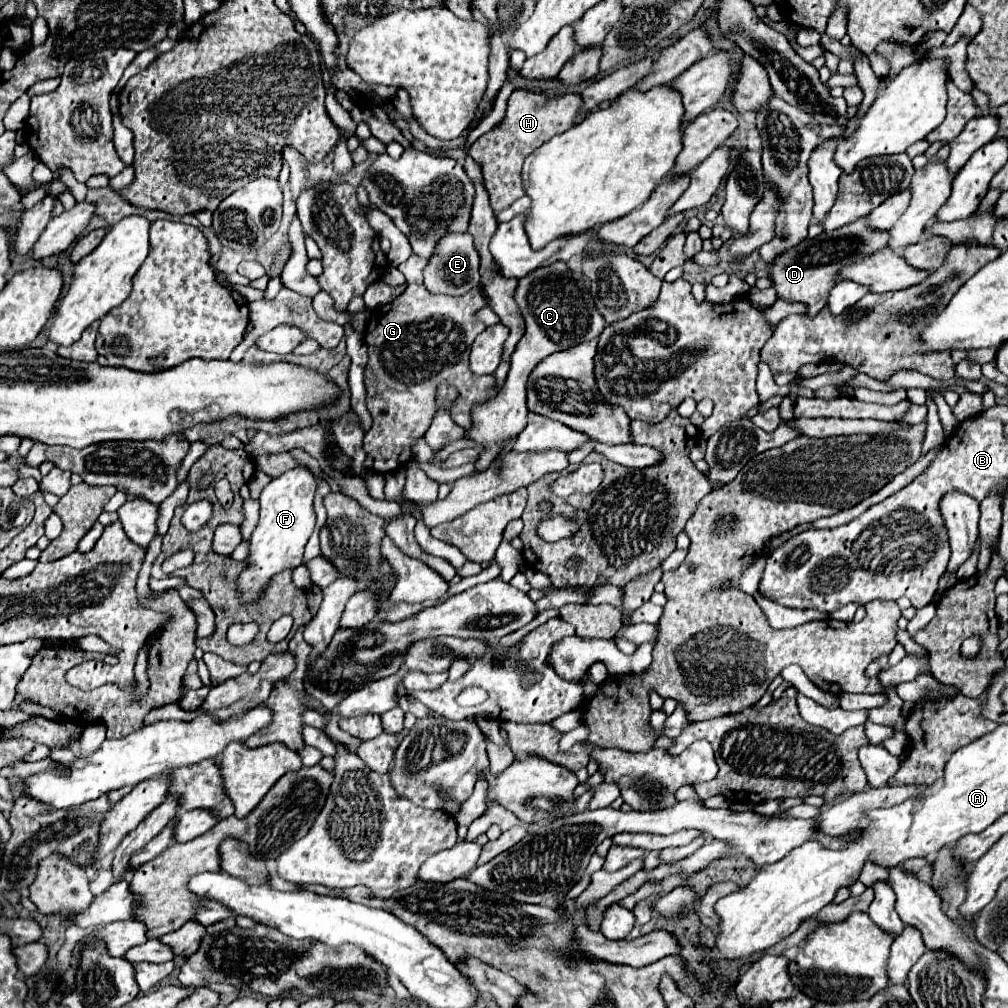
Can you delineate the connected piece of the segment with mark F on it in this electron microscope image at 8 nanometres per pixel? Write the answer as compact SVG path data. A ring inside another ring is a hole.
M306 466L284 472L264 486L260 494L260 522L250 536L250 556L246 558L246 570L238 578L238 590L242 592L244 602L254 602L274 574L302 564L304 546L316 524L316 488L318 478Z

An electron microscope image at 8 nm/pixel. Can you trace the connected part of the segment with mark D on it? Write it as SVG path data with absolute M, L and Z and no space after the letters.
M866 218L846 224L840 230L820 234L816 238L806 238L796 248L790 248L782 256L778 256L770 268L778 298L804 302L810 308L808 314L816 316L826 306L826 298L834 288L834 282L840 280L838 270L850 264L852 260L866 258L866 254L874 254L876 250L886 248L886 242L888 242L888 230L870 230L870 226L866 226Z

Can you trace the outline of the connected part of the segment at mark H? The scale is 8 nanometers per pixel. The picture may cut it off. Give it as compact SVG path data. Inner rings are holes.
M514 90L508 98L506 116L500 124L490 128L472 144L472 158L482 164L486 190L490 194L490 206L494 212L506 210L514 200L522 198L522 164L524 158L538 146L548 142L552 136L568 130L574 120L582 116L582 96L580 94L560 94L544 96L528 90Z

